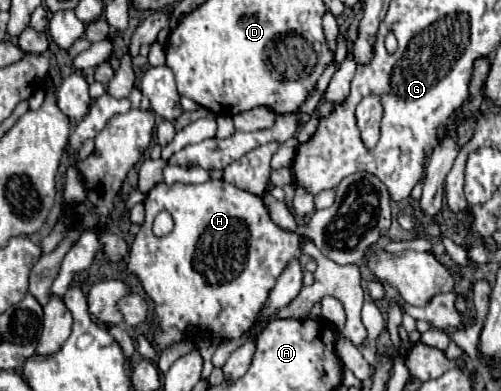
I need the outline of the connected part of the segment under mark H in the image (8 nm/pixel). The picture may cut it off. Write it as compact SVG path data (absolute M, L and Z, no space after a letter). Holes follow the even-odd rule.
M222 179L208 181L202 185L174 185L174 189L158 183L146 197L146 219L142 231L136 235L130 255L128 271L140 281L142 289L150 295L158 315L158 329L154 333L156 351L180 343L184 339L240 339L250 329L262 309L270 289L286 265L302 255L300 239L296 233L282 231L268 215L262 199L236 189ZM160 211L168 211L174 219L174 231L162 239L152 235L152 221Z

